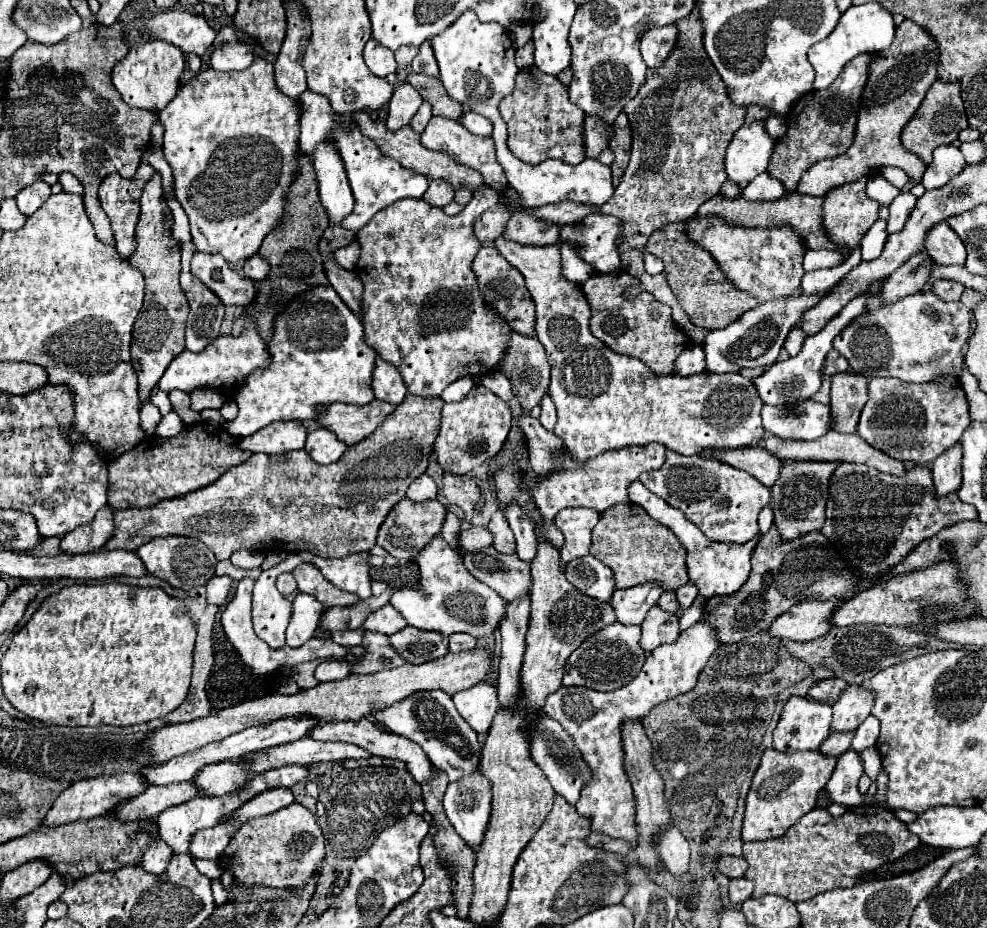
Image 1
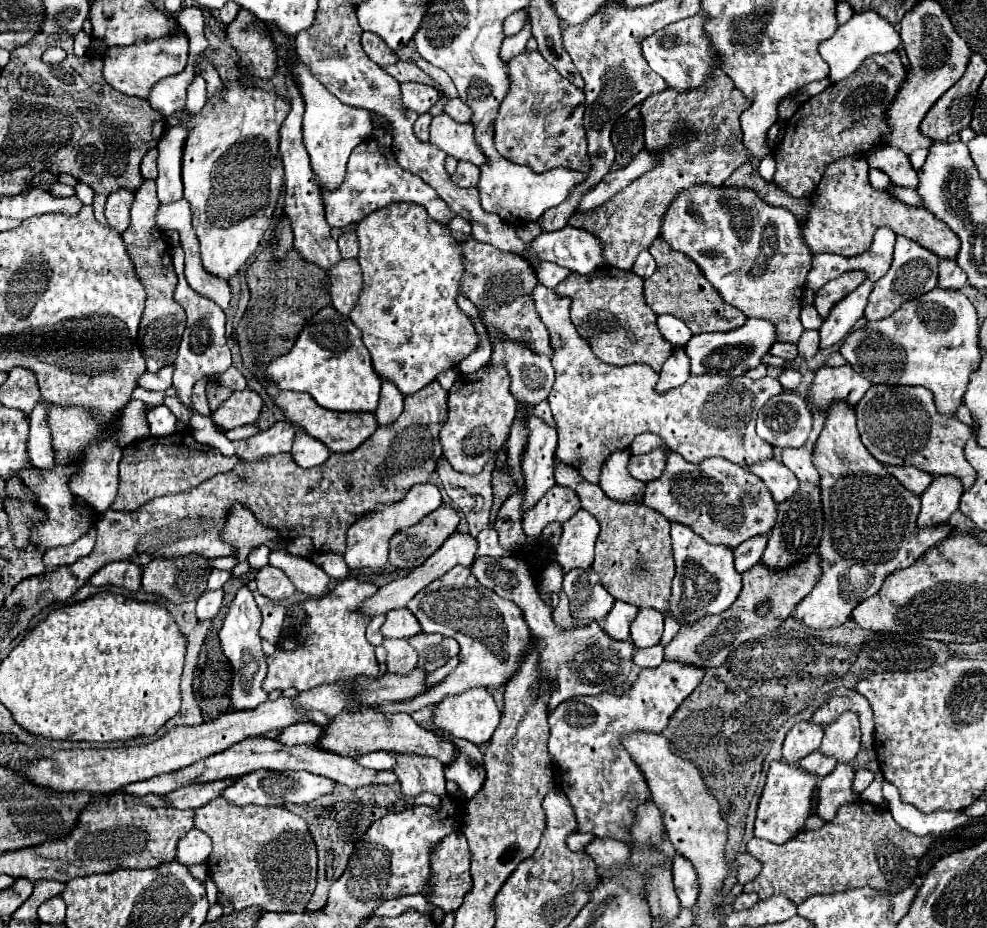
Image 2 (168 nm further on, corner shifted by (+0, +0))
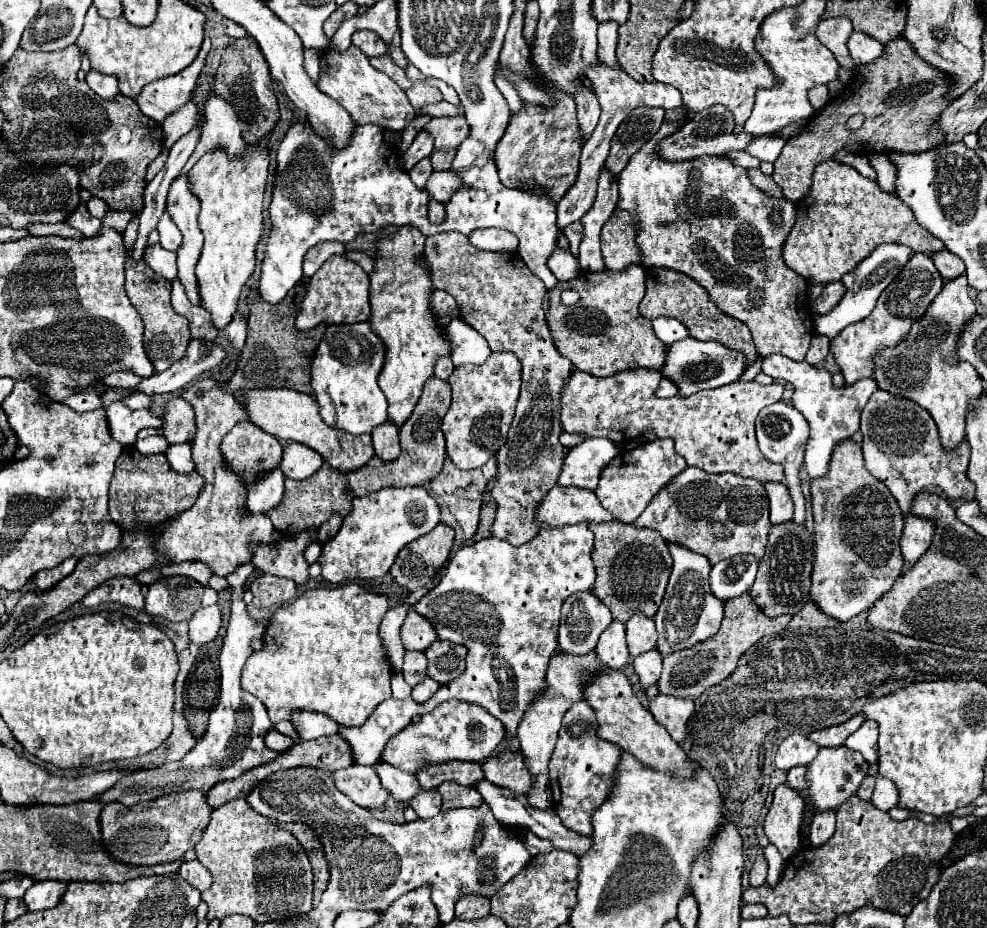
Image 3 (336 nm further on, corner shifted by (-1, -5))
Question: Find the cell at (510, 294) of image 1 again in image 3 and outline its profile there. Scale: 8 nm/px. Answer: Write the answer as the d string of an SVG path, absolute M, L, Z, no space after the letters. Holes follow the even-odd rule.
M445 232L445 234L435 234L427 238L425 258L431 266L433 286L449 292L459 302L463 320L483 334L483 338L487 340L493 352L511 350L521 362L521 380L523 380L521 396L519 396L513 424L507 434L507 442L495 454L499 474L497 474L497 484L491 490L493 498L497 500L497 516L495 516L493 530L491 530L493 536L507 540L513 546L521 546L529 542L531 538L535 538L539 532L539 526L533 522L535 506L545 496L545 492L557 484L557 476L561 472L561 464L567 452L567 448L559 444L559 434L561 434L559 398L561 398L563 382L569 376L569 370L573 368L573 364L567 362L565 356L557 354L557 346L553 346L553 338L549 334L549 326L547 326L545 312L543 312L545 286L537 276L531 274L531 270L527 268L527 264L521 260L519 254L485 252L469 244L469 238L465 234Z

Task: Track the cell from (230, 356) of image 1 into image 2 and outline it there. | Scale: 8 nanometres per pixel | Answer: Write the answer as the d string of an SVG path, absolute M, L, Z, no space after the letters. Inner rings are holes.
M172 365L162 367L158 373L142 373L136 383L146 391L166 391L172 383Z

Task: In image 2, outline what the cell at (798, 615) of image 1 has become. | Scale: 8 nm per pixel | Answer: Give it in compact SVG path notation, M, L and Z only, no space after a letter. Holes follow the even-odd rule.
M832 405L832 409L828 411L826 425L814 447L812 463L820 475L820 501L824 511L824 533L818 547L822 575L812 593L798 603L794 617L812 629L828 629L846 623L854 607L864 599L876 595L890 573L910 567L920 555L940 543L952 527L944 523L936 529L916 529L920 497L908 493L876 459L872 459L872 455L860 441L854 409L848 409L846 405Z

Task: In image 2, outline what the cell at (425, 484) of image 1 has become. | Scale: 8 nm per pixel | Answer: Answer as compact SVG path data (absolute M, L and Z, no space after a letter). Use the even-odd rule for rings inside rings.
M420 483L414 485L404 499L396 503L388 503L384 507L378 507L376 511L360 517L346 533L346 551L344 551L344 561L348 569L364 569L364 567L382 567L386 565L386 555L388 555L388 541L394 537L396 531L408 529L422 521L426 515L436 511L442 505L442 497L436 485L432 483Z

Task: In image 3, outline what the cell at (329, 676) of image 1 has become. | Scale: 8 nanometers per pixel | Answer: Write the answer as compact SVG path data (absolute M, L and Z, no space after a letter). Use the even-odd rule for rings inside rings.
M353 582L335 588L313 588L303 592L293 604L277 608L271 616L269 628L263 636L263 650L253 652L243 668L243 688L265 704L273 724L289 720L291 710L311 710L331 716L341 726L363 726L377 704L391 698L391 664L385 658L381 640L377 636L377 626L387 610L389 602L385 596L365 592Z

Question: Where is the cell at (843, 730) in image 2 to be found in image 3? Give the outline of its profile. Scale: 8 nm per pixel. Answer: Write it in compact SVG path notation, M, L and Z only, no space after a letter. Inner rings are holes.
M835 746L835 748L821 748L817 758L809 764L807 780L809 780L809 792L807 798L813 802L817 810L837 810L849 796L855 794L857 786L865 778L865 758L859 752L849 750L847 746Z

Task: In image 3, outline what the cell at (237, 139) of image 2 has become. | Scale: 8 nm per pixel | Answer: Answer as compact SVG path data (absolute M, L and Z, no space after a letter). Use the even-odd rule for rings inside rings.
M263 140L247 142L245 146L247 146L249 154L245 154L245 158L241 158L241 160L231 160L225 154L225 150L221 150L221 146L215 146L213 150L205 152L199 158L199 162L187 172L189 186L201 202L199 228L205 236L203 252L201 252L201 258L199 258L199 264L197 264L197 280L199 280L201 302L203 302L203 308L207 308L211 312L213 324L219 330L225 328L231 322L231 318L237 310L241 288L245 286L245 282L251 278L251 274L255 270L255 248L257 248L257 244L263 236L263 196L265 196L265 184L267 184L269 148Z

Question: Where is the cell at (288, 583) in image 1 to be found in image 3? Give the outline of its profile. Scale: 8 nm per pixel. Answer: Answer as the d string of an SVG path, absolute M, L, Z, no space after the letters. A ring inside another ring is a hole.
M261 574L251 582L251 592L255 596L253 604L257 608L267 608L267 606L279 606L291 602L297 596L297 586L289 578Z

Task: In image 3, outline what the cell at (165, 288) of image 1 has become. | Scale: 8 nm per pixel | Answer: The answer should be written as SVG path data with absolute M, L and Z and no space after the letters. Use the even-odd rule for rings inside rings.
M133 216L133 220L129 222L127 230L123 232L123 240L125 240L125 248L127 248L127 260L125 260L125 290L129 300L133 302L133 306L137 306L143 322L145 322L145 336L143 336L143 346L147 352L147 358L151 360L151 364L155 366L155 372L163 372L167 370L173 362L177 362L177 358L185 356L187 344L191 340L189 328L187 328L187 318L179 316L169 302L171 296L171 282L161 278L159 274L155 274L153 270L149 270L149 266L145 266L143 258L135 260L133 258L133 246L137 240L137 232L139 232L139 218Z

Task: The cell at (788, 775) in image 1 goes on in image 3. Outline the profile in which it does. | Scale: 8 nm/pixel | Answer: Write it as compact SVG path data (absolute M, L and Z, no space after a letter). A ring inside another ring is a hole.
M779 784L773 792L773 802L765 816L763 832L785 860L801 850L801 822L805 804L805 798L787 784Z

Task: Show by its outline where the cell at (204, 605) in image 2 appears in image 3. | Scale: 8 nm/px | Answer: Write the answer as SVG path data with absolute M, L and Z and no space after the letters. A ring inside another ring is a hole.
M219 604L199 608L189 620L189 640L203 646L211 642L221 628L221 612Z

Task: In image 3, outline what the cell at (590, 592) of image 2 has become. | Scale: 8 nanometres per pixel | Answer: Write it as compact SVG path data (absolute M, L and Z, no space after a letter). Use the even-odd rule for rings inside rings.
M585 590L565 598L559 622L559 648L569 654L591 652L601 632L613 622L607 606Z

